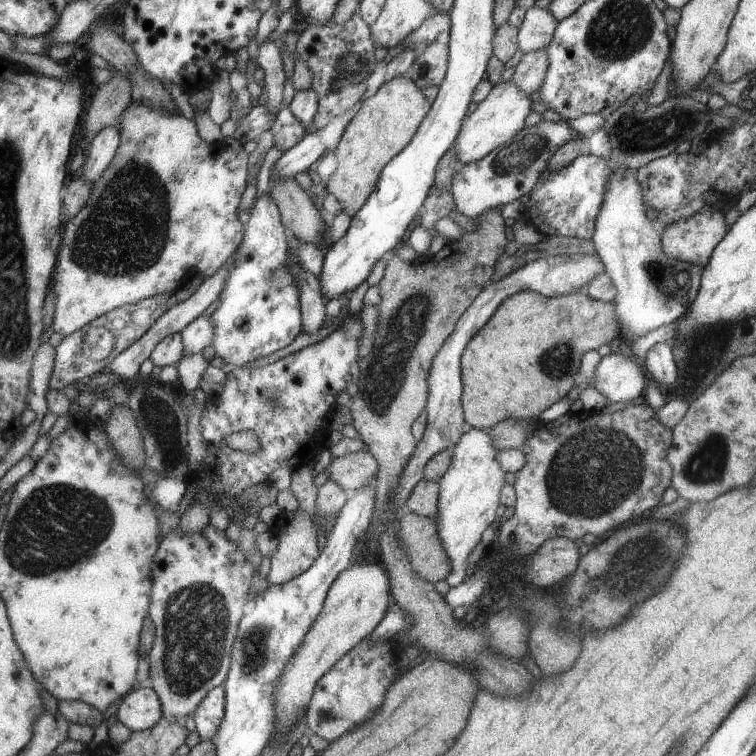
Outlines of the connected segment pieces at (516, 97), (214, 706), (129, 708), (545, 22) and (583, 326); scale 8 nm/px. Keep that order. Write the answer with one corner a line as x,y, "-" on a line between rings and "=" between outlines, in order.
509,81
493,84
487,97
475,106
475,110
464,118
460,131
452,143
452,152
456,161
454,171
457,172
464,165
478,162
497,146
509,141
516,133
524,128
524,119
530,114
530,100
=
218,685
192,711
195,731
201,741
210,741
216,735
216,730
224,717
224,707
224,688
=
151,688
133,690
123,698
117,716
132,732
152,728
162,717
160,698
=
531,6
524,13
516,33
516,50
526,54
545,49
551,41
557,20
545,7
=
522,291
509,296
503,300
499,307
493,312
493,315
485,322
485,325
467,342
460,359
460,378
462,383
462,394
460,404
462,407
462,420
472,429
489,430
494,428
500,421
505,419
514,419
517,421
536,420
537,416
557,403
559,398
566,396
569,388
573,386
573,376
579,372
579,358
583,357
585,352
597,350
603,344
617,344
619,337
619,326
616,322
615,306
612,302
601,302
592,300
585,293
567,294
566,296
555,296
552,298
543,297
541,294

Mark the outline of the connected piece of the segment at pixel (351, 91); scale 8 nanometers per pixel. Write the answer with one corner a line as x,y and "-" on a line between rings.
358,11
346,22
328,25
309,24
301,32
295,53
304,61
307,69
312,70
311,89
318,97
314,118
307,127
304,127
305,132
323,127
332,117
341,115
356,101
363,100
367,95
366,80
376,68
375,48
371,41
370,28
361,21

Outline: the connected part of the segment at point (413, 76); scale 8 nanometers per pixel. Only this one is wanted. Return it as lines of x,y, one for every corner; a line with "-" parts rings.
434,41
415,58
415,61
403,76
411,79
421,89
438,86
446,74
448,66
447,43
440,44

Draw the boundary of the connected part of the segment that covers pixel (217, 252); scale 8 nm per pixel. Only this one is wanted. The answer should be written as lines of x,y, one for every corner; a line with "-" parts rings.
137,101
131,102
122,115
119,128
122,132
122,140
111,165
96,181
87,205
63,227
63,242
60,247
52,288
57,299
53,331
63,333
65,336
83,329
93,320
108,314
111,310
130,303
137,303
160,293
173,294
175,290
180,288
180,283
193,272
201,274
204,279
211,277
234,254
244,237
244,226
239,223
236,216
237,205
248,180
247,158
249,154
245,152
243,145
237,149
231,149
222,141
212,144
205,143
200,140
195,124
186,120
181,114
163,115
158,109
149,109

